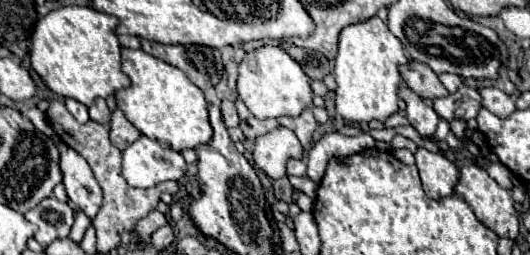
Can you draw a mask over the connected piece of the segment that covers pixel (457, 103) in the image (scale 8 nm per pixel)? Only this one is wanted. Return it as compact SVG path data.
M460 85L456 93L450 93L446 97L436 97L434 99L434 111L446 119L446 121L454 121L454 119L464 119L470 121L478 115L478 109L482 97L476 89L468 87L468 85Z

